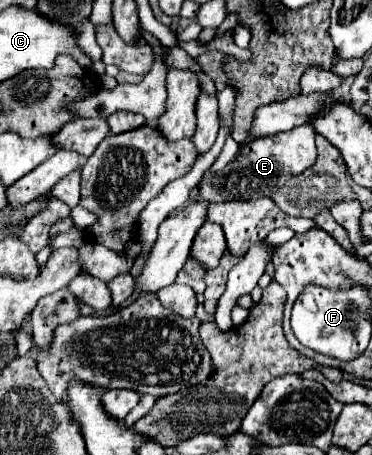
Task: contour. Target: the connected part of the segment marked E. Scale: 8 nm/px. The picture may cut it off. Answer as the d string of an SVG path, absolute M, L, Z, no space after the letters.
M309 124L297 126L289 132L279 132L273 136L257 138L247 146L241 146L237 156L217 174L205 172L203 180L199 182L201 198L213 202L227 202L227 200L251 200L271 196L279 188L285 186L287 180L305 172L317 162L317 146L315 146L315 130Z

